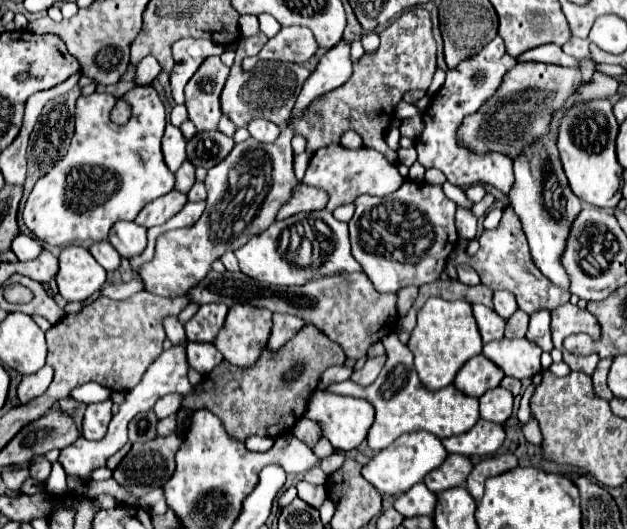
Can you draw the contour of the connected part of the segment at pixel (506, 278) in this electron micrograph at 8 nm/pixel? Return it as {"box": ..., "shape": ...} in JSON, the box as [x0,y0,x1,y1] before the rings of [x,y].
{"box":[452,206,570,314],"shape":[[[512,206],[504,208],[504,214],[502,214],[498,228],[484,230],[480,234],[478,242],[480,242],[480,250],[472,258],[458,258],[452,262],[454,264],[460,264],[460,262],[470,264],[478,272],[482,284],[486,284],[488,288],[512,292],[516,296],[518,308],[524,310],[526,314],[532,314],[540,308],[554,310],[560,304],[570,300],[570,294],[564,294],[564,290],[556,290],[556,286],[552,286],[552,282],[548,282],[548,278],[544,278],[544,274],[540,274],[540,270],[536,270],[536,264],[532,262],[520,220],[516,218],[516,212],[512,210]]]}

